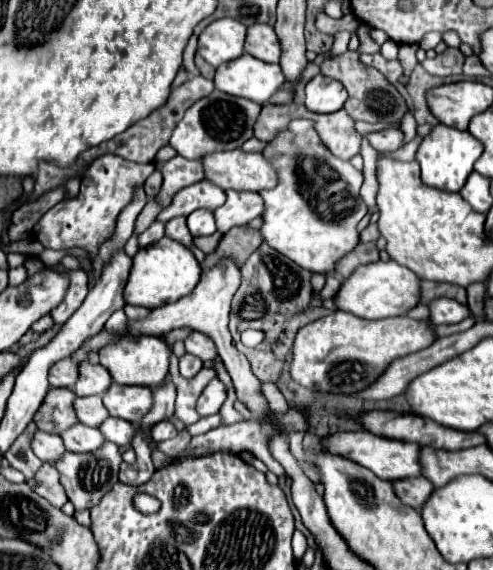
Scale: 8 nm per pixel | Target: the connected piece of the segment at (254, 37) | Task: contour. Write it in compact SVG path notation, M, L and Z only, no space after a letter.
M250 25L246 31L246 53L252 57L266 61L266 63L278 63L280 61L280 43L270 25Z

